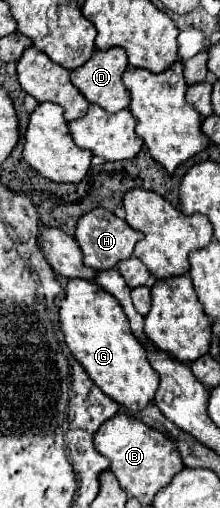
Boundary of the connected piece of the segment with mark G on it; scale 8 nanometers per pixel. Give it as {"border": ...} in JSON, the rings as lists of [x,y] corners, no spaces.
{"border":[[[70,279],[66,285],[66,297],[58,299],[56,305],[60,309],[60,327],[66,345],[90,379],[118,405],[124,405],[134,413],[142,411],[154,399],[160,379],[146,359],[146,349],[132,335],[128,317],[120,303],[116,303],[116,297],[108,295],[108,291],[96,283]]]}

